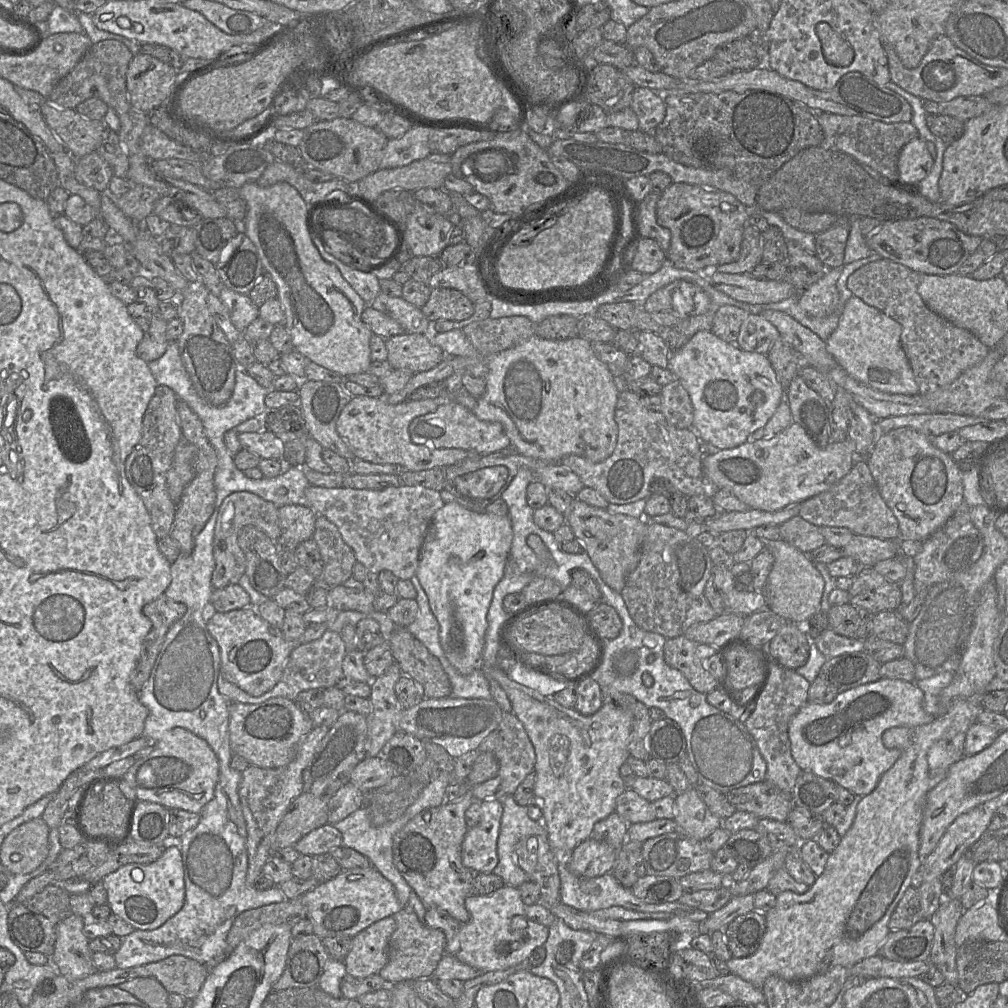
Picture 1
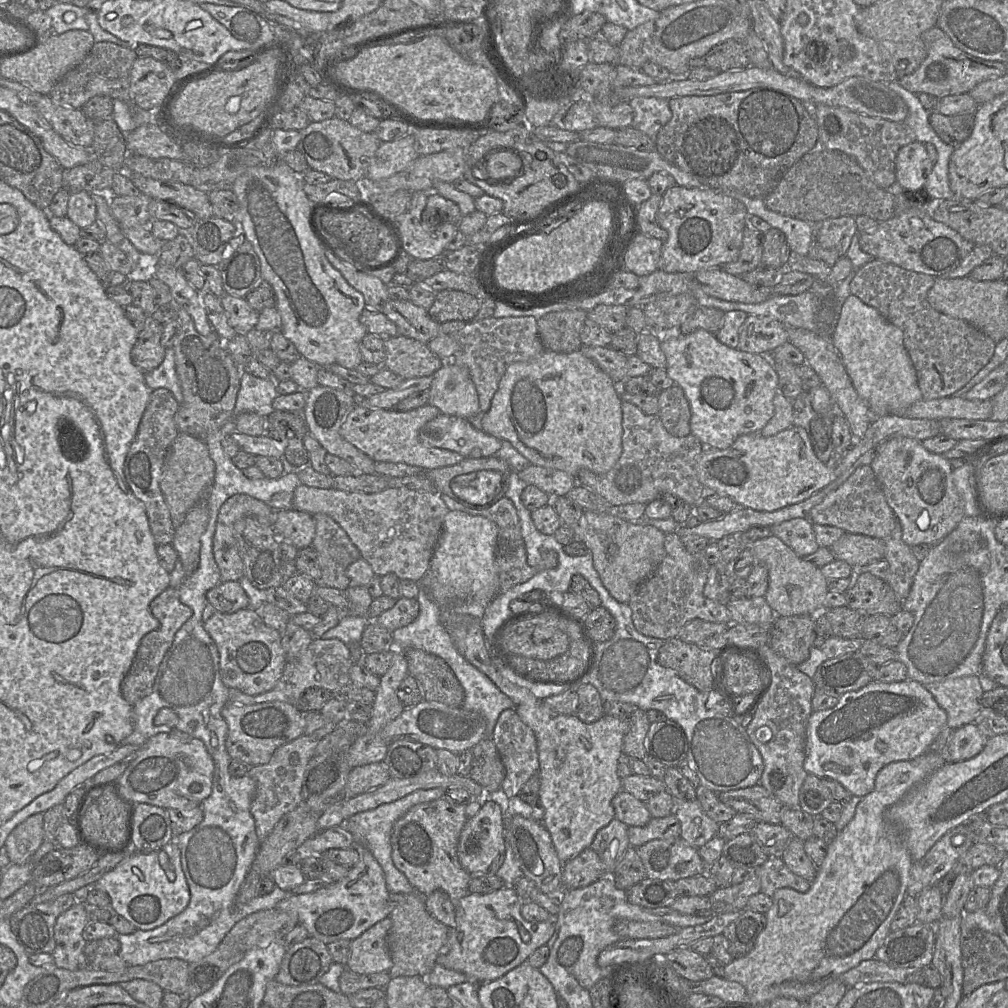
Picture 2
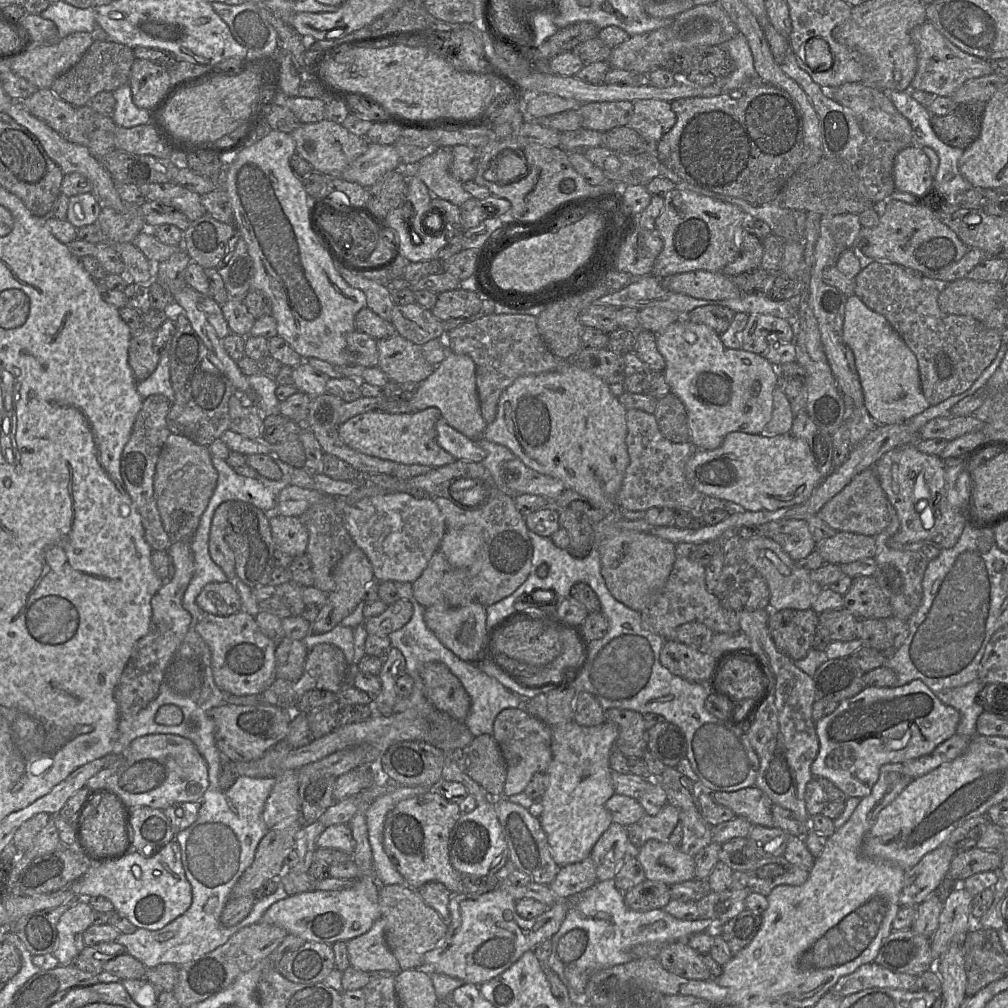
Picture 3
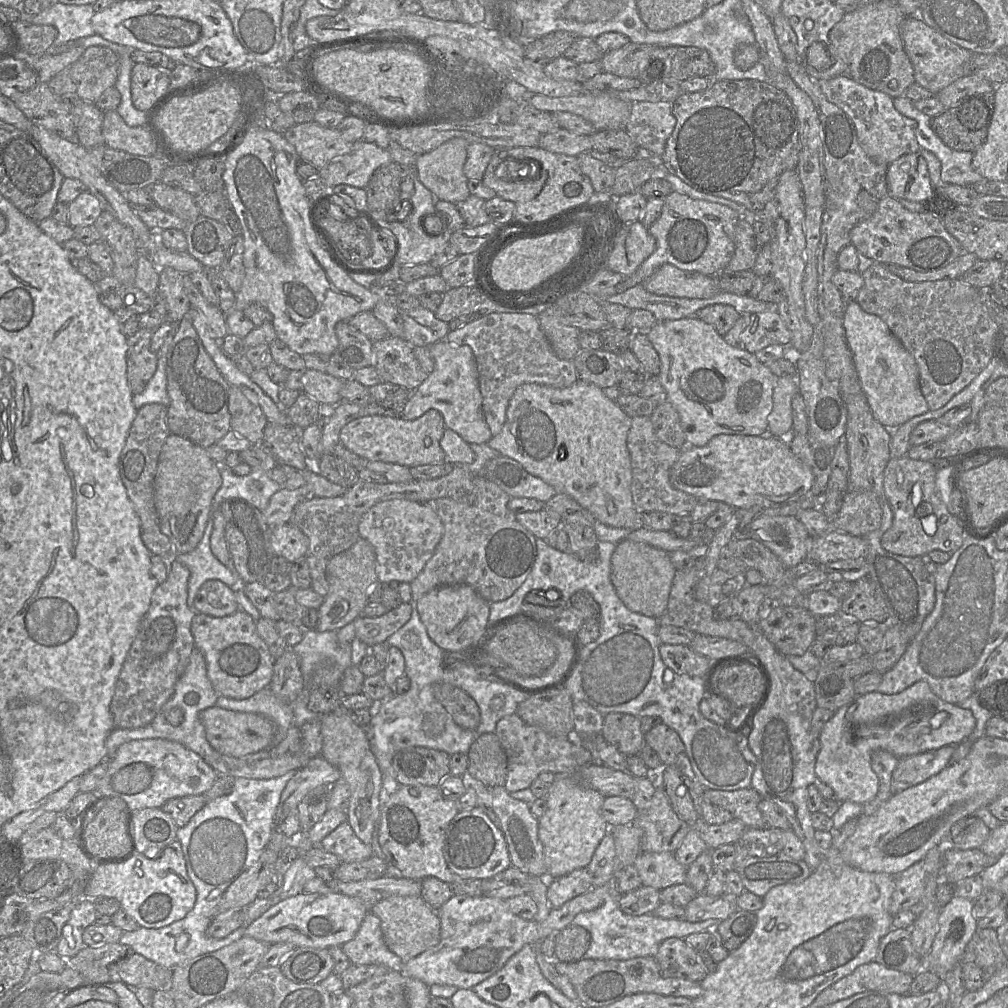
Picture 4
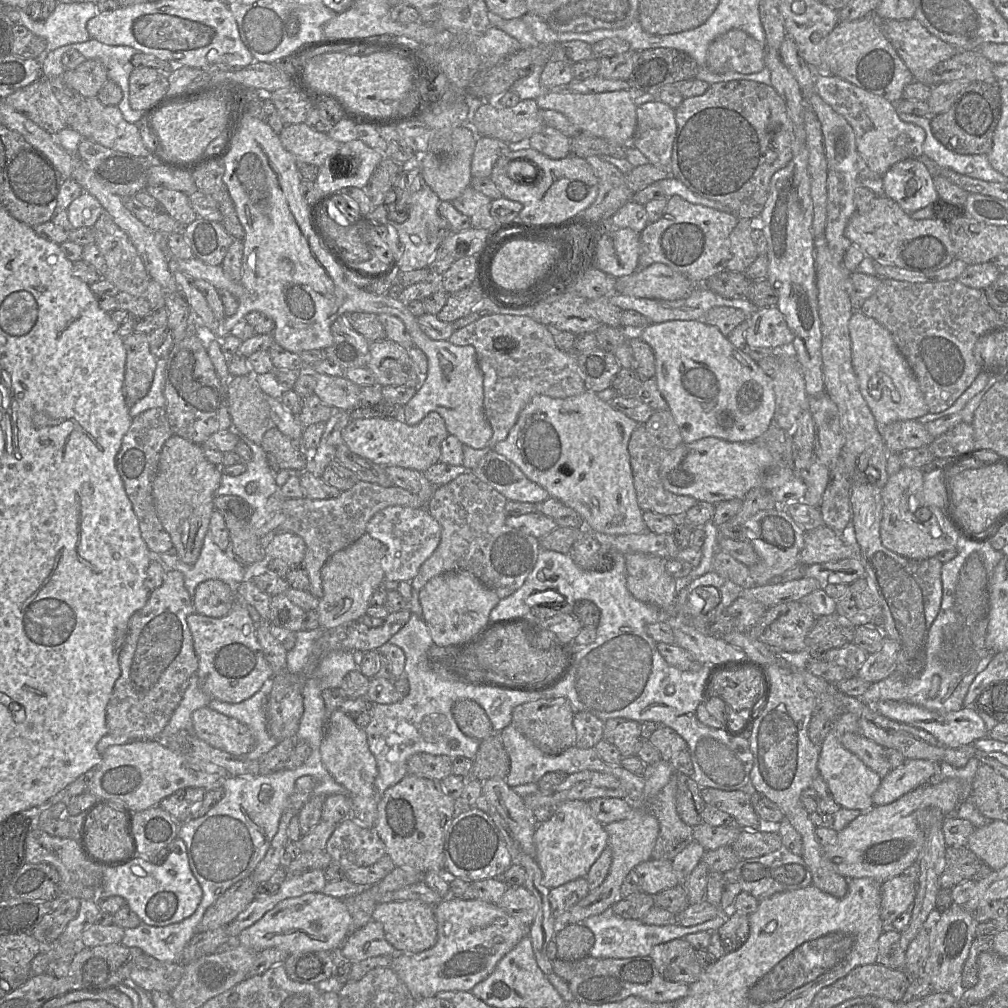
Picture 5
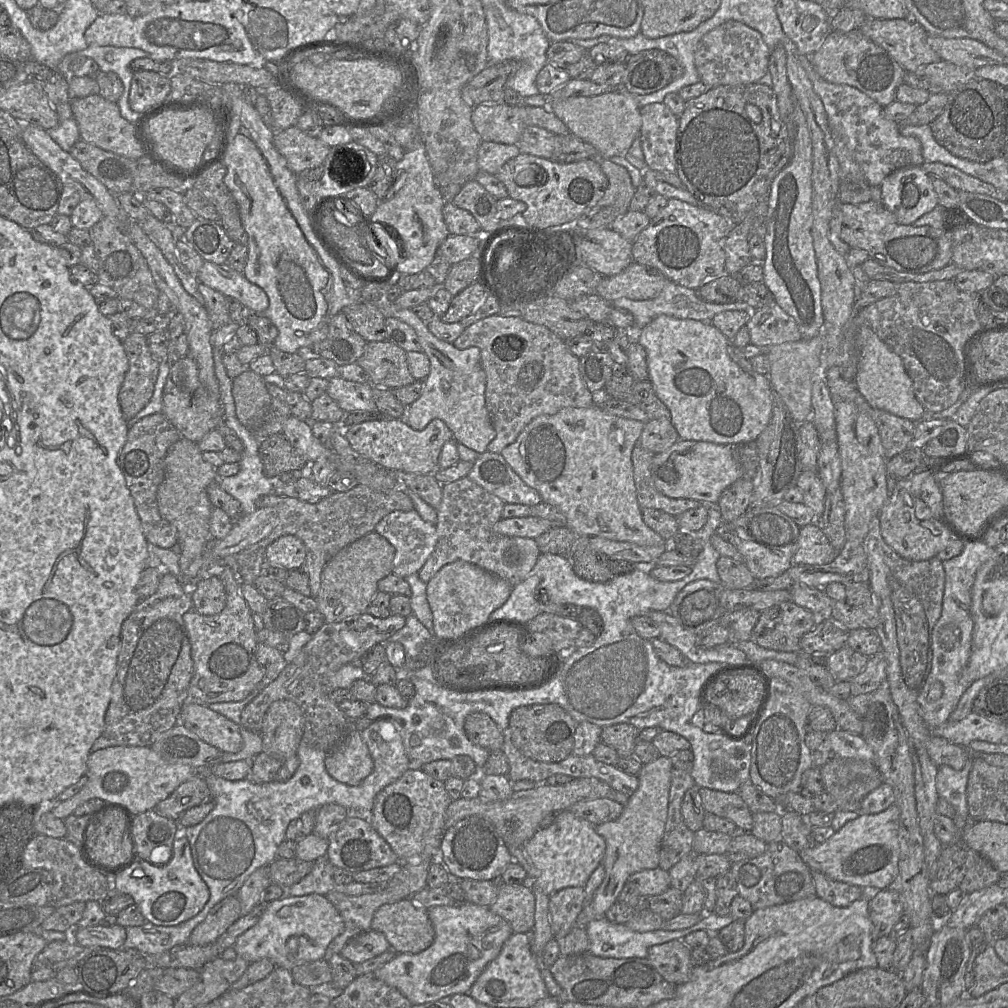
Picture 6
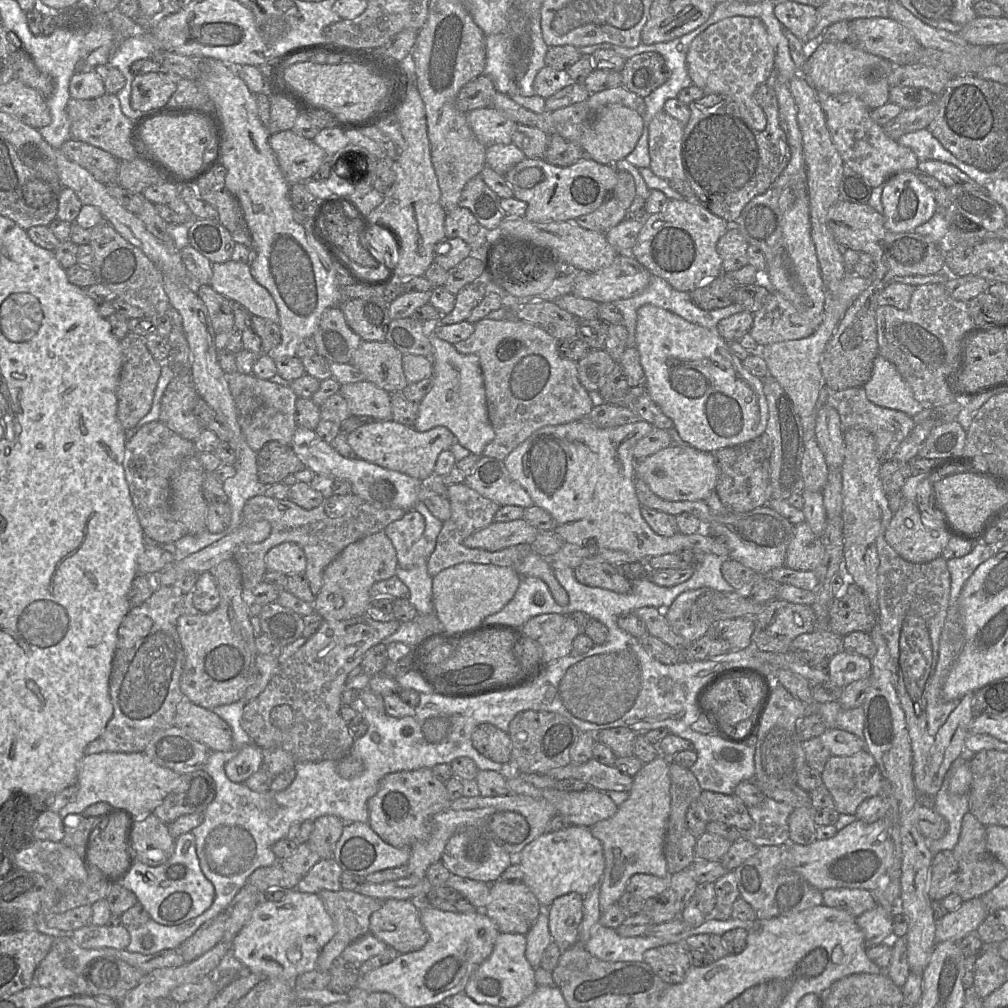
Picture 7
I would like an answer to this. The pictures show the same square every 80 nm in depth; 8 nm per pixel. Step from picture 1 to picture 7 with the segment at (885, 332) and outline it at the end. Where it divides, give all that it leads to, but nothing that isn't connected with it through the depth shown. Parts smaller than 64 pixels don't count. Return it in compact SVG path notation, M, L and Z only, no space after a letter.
M881 355L875 357L871 378L863 388L868 400L877 406L901 411L910 417L923 409L896 367Z

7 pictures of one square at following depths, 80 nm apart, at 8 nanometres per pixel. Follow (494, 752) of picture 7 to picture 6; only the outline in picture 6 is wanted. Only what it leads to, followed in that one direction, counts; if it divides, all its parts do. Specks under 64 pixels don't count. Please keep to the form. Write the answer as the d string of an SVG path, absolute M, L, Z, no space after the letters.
M483 712L469 714L464 723L464 730L468 739L488 751L502 750L504 733L496 723Z

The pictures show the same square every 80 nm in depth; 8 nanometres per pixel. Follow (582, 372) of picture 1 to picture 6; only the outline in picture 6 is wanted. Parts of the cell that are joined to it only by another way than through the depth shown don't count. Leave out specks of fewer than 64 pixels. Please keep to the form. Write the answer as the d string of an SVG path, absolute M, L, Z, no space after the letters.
M592 405L587 408L568 407L561 409L553 415L539 415L532 419L521 431L517 439L500 453L511 468L531 488L535 489L542 498L542 501L558 508L567 519L569 529L581 537L602 537L619 542L630 542L639 546L660 546L667 541L658 533L647 526L643 520L642 510L638 503L637 491L634 482L632 451L641 436L645 423L637 420L623 418L609 414L602 410L601 406Z

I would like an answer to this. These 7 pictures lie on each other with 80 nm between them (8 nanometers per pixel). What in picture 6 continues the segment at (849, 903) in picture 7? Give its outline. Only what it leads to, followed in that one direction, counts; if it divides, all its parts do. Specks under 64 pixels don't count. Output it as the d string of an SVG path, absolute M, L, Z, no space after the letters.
M811 872L816 896L834 906L846 907L864 895L860 886L832 880L821 872Z

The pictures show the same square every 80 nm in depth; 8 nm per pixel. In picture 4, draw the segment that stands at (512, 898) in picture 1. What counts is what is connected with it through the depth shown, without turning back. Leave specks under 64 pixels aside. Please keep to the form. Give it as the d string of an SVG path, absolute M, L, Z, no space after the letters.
M615 877L606 884L576 896L559 908L552 908L548 917L538 922L524 920L511 912L507 900L486 896L455 894L437 911L441 923L440 942L403 964L407 977L421 980L429 987L434 984L473 989L498 972L526 944L541 942L570 925L576 915L595 910L607 896L615 894Z

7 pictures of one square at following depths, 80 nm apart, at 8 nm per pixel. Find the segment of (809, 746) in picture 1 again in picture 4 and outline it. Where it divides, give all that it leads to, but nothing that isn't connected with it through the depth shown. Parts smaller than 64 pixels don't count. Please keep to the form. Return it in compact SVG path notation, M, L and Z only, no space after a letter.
M917 681L897 694L874 691L859 695L840 707L823 726L815 774L832 788L834 799L864 805L879 789L878 776L871 767L874 751L885 750L904 758L946 745L958 745L968 739L975 725L970 710L940 699L925 681Z

